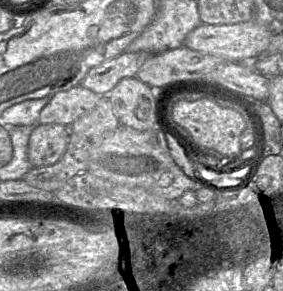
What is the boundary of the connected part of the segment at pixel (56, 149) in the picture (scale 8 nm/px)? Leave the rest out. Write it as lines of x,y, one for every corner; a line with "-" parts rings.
36,124
28,142
28,158
33,167
55,164
69,143
69,127
62,124

